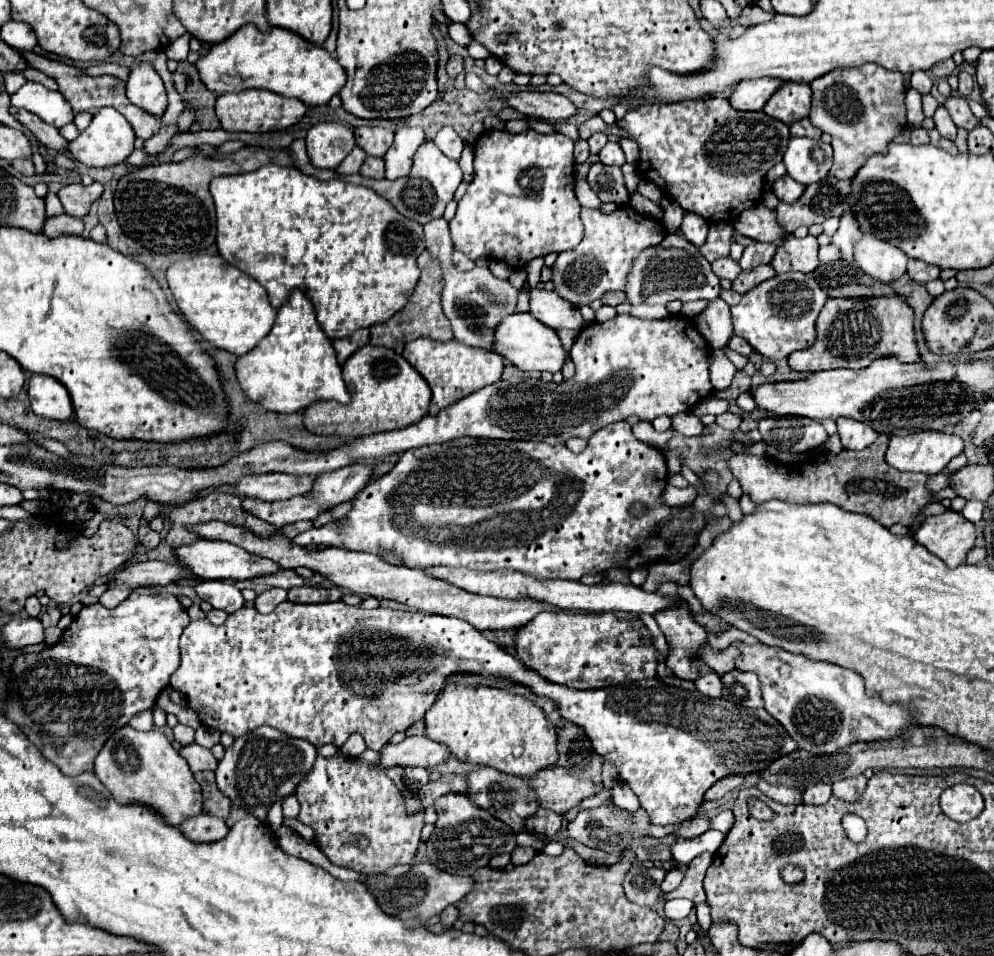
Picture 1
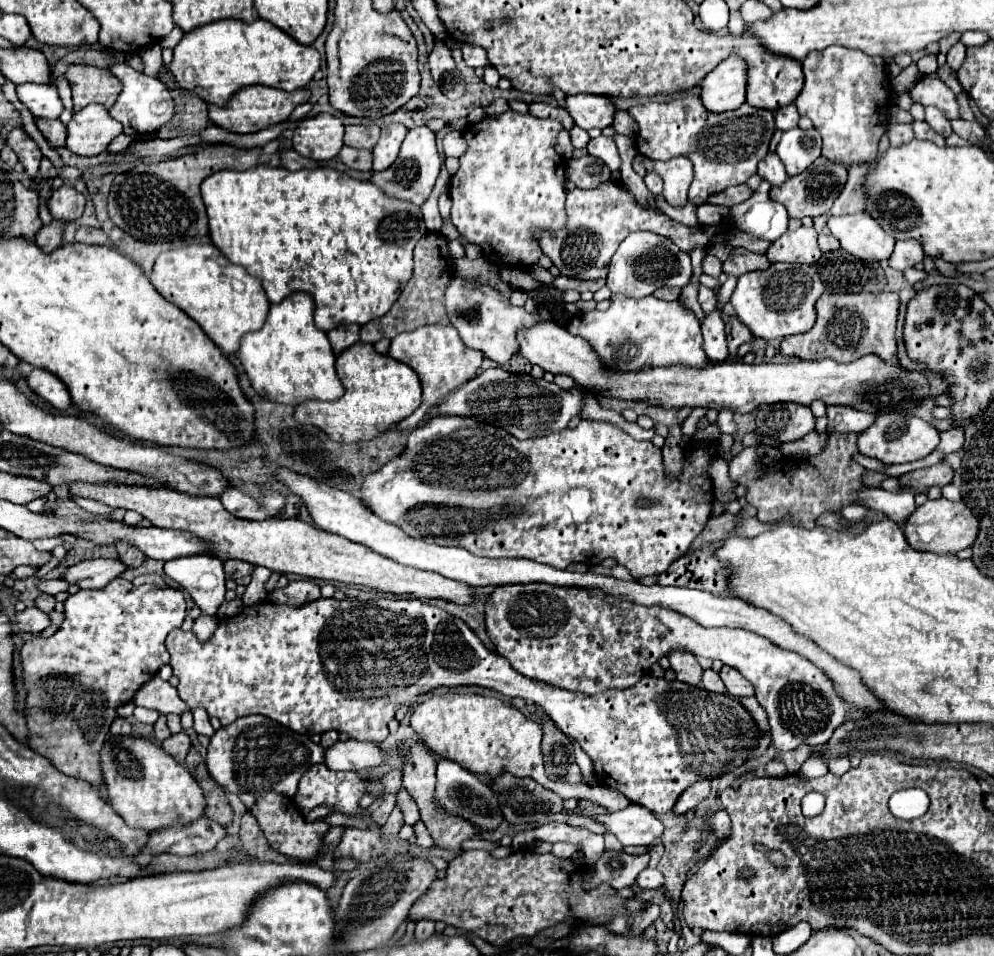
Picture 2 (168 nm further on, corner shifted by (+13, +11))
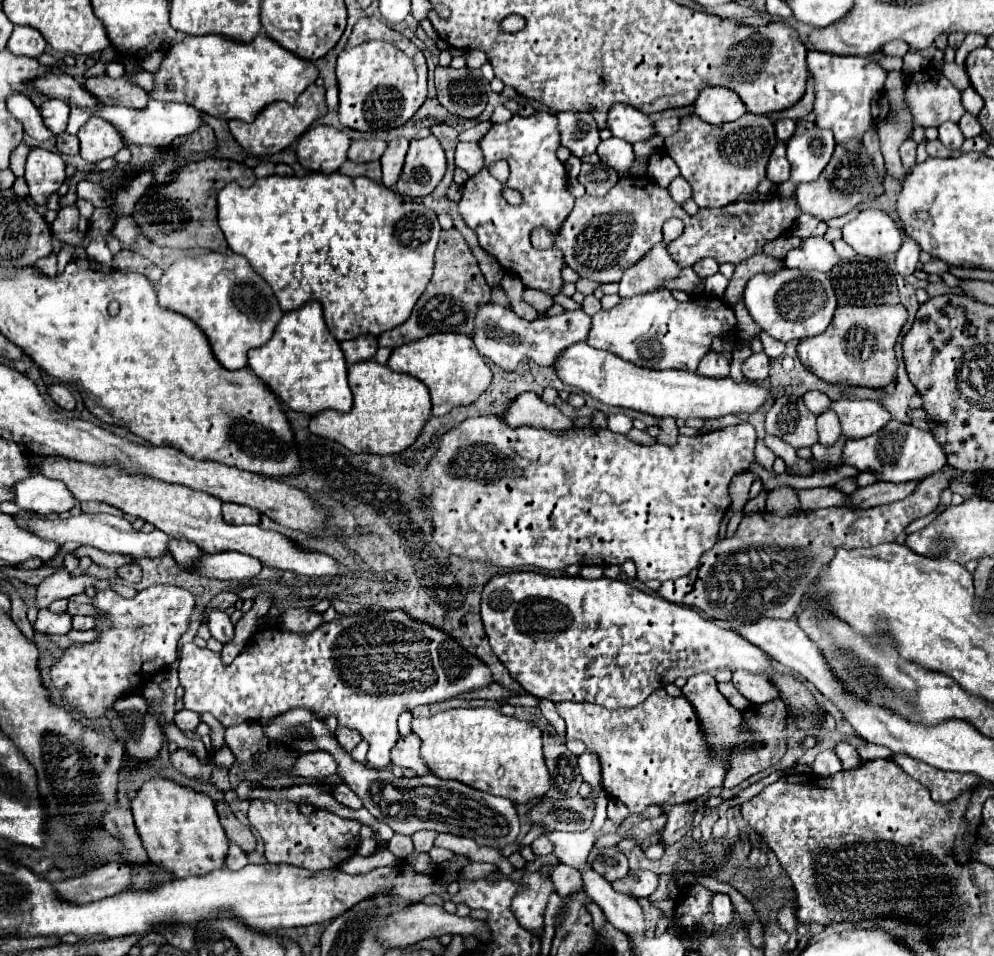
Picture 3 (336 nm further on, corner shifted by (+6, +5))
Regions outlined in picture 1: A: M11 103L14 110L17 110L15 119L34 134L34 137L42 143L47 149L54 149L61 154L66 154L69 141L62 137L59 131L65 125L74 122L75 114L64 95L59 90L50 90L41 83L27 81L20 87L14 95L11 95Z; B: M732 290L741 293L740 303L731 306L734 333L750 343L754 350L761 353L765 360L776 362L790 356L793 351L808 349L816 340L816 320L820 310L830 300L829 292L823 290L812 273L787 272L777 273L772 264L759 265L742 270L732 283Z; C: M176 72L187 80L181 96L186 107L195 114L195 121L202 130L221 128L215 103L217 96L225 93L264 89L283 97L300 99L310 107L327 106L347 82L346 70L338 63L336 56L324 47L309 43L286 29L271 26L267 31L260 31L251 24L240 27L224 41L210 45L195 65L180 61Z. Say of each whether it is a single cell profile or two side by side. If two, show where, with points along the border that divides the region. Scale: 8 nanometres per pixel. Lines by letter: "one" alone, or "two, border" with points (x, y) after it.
A: two, border (17, 110), (20, 107), (29, 110), (45, 122), (59, 129)
B: two, border (777, 274), (762, 280), (741, 295)
C: two, border (195, 65), (201, 82), (217, 95)

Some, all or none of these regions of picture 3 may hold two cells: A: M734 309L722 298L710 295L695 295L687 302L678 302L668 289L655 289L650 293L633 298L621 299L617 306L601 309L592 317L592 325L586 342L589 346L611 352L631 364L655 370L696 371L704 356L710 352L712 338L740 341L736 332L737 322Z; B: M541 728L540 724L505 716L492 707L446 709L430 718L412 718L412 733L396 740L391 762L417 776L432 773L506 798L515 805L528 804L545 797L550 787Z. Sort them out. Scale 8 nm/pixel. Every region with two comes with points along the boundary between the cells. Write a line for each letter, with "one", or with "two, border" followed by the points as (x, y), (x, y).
A: one
B: two, border (412, 733), (420, 740), (419, 756), (430, 772)

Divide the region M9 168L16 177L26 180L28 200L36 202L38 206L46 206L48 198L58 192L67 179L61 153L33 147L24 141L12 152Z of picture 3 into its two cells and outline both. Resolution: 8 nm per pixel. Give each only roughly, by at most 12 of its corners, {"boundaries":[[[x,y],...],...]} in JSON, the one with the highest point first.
{"boundaries":[[[23,141],[12,152],[9,168],[24,177],[33,146]],[[33,147],[23,178],[46,206],[67,179],[61,153]]]}

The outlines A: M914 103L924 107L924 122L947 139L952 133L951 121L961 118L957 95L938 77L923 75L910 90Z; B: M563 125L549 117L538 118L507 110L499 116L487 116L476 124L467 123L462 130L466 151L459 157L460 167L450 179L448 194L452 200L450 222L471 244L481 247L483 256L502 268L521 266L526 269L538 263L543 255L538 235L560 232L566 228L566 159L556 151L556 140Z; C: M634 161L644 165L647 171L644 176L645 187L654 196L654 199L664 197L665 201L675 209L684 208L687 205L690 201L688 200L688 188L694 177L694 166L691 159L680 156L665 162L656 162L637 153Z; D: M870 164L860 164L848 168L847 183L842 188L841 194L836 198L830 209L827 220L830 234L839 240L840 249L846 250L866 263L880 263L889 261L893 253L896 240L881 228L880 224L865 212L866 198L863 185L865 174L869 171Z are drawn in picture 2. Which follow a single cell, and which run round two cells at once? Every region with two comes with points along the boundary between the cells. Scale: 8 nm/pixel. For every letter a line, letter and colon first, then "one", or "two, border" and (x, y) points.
A: two, border (924, 107), (926, 105), (936, 107), (950, 121)
B: one
C: two, border (647, 171), (654, 171), (662, 179), (663, 196)
D: two, border (864, 211), (847, 214), (830, 215)

